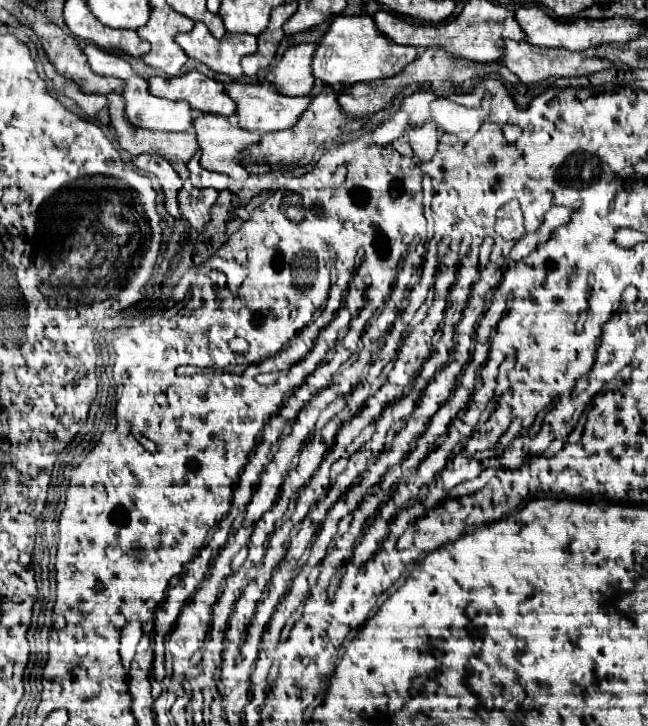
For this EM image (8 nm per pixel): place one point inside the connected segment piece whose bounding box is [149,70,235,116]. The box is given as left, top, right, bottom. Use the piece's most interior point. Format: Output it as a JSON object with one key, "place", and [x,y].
{"place":[206,95]}

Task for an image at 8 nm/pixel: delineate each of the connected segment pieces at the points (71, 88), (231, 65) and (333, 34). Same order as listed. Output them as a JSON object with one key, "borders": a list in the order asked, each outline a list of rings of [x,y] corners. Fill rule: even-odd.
{"borders":[[[[67,82],[67,92],[65,94],[69,98],[73,98],[87,116],[95,116],[107,104],[107,98],[103,94],[83,94],[75,82]]],[[[195,24],[191,32],[175,36],[175,42],[183,48],[189,58],[207,64],[217,74],[227,74],[229,78],[241,78],[241,58],[255,54],[257,38],[251,34],[231,34],[231,38],[217,40],[211,36],[205,24]]],[[[335,16],[331,28],[317,44],[317,52],[313,56],[313,76],[329,84],[335,92],[345,92],[347,86],[355,82],[391,78],[399,74],[407,64],[411,64],[417,56],[419,52],[415,46],[401,46],[383,36],[383,32],[375,28],[371,16]]]]}

